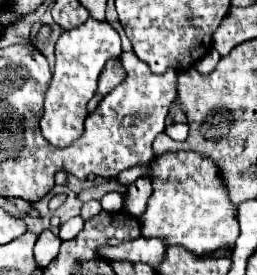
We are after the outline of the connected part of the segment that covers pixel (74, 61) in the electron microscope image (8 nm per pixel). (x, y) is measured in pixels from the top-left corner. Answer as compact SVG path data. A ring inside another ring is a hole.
M88 18L84 26L78 26L70 32L62 32L62 36L56 42L56 66L46 90L44 116L40 118L42 136L52 146L66 148L78 136L82 136L84 121L88 116L88 100L94 96L98 88L98 76L104 64L110 58L118 56L118 52L122 52L120 36L108 22Z

